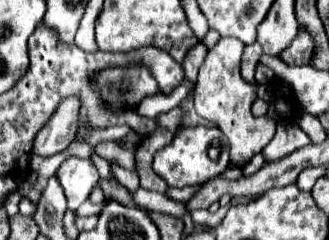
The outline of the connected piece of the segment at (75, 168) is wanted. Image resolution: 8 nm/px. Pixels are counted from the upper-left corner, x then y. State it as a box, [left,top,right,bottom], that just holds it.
[57,158,99,210]

